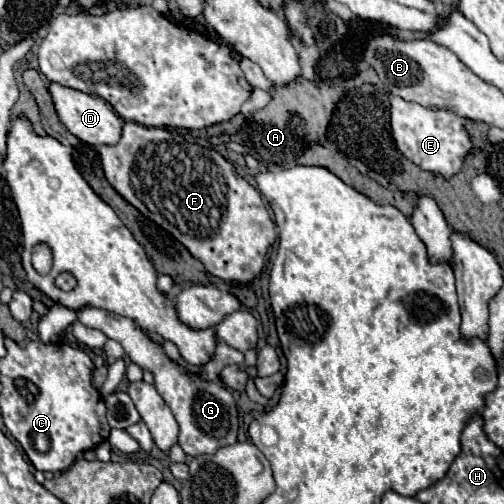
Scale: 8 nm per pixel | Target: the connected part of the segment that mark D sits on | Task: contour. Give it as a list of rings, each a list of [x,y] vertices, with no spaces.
[[[51,82],[47,90],[49,90],[51,98],[53,98],[53,104],[55,104],[59,120],[79,140],[83,140],[83,142],[87,142],[91,146],[97,146],[97,144],[117,144],[119,142],[123,120],[115,114],[111,104],[107,104],[103,98],[95,98],[91,94],[85,94],[81,90],[73,90],[73,88],[61,86],[57,82]]]

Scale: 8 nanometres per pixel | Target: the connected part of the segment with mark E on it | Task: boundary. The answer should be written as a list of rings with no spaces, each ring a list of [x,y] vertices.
[[[391,96],[391,128],[393,140],[397,148],[419,168],[441,174],[445,178],[457,174],[461,170],[463,158],[471,148],[469,136],[463,130],[465,118],[455,116],[453,112],[443,110],[429,110],[419,104],[405,102],[399,96]]]

